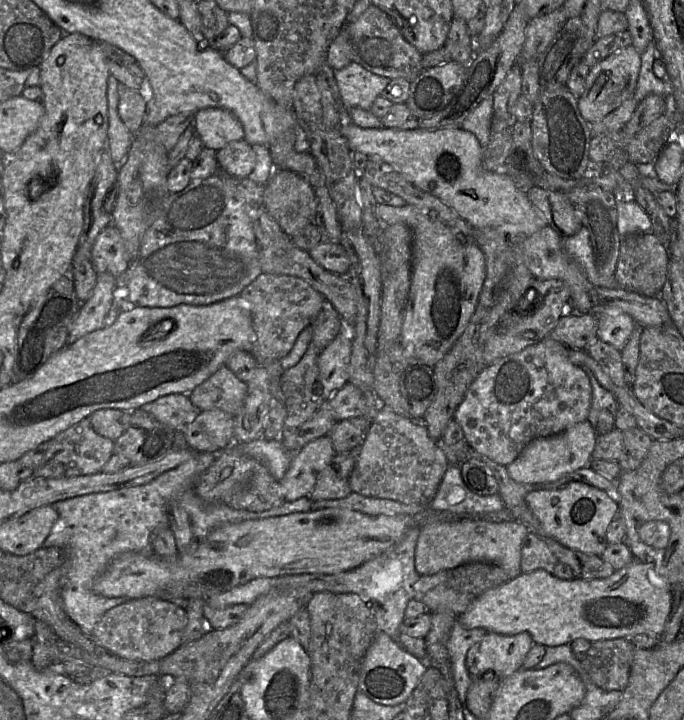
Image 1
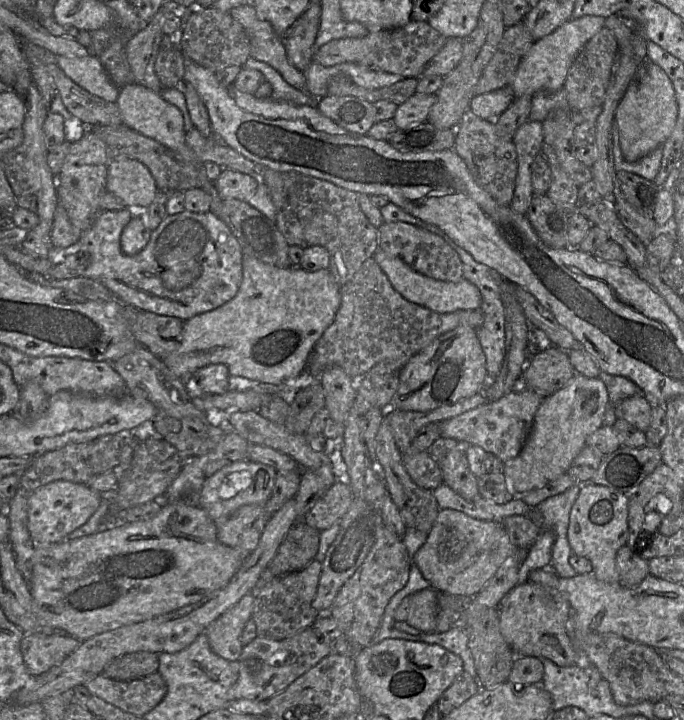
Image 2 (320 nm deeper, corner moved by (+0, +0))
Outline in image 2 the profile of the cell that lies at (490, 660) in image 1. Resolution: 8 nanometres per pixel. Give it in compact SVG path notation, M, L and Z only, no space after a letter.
M527 581L516 585L500 601L498 609L501 634L516 657L544 657L559 666L578 665L578 651L567 633L571 607L565 593Z

